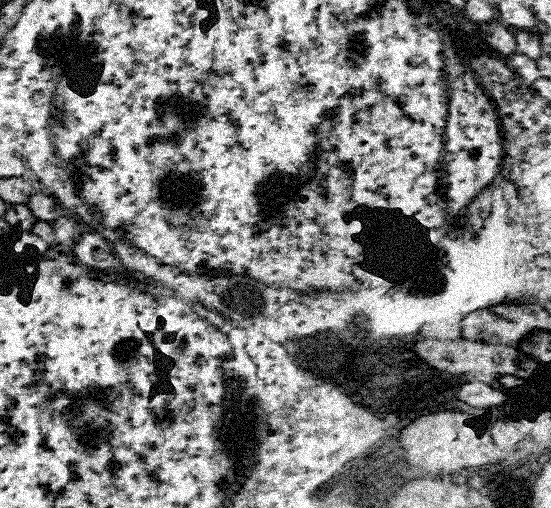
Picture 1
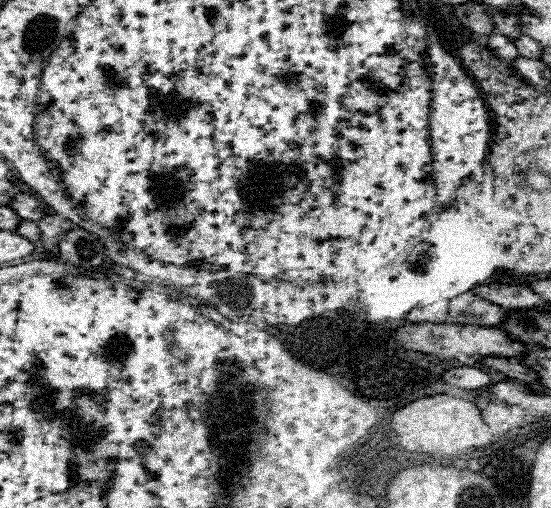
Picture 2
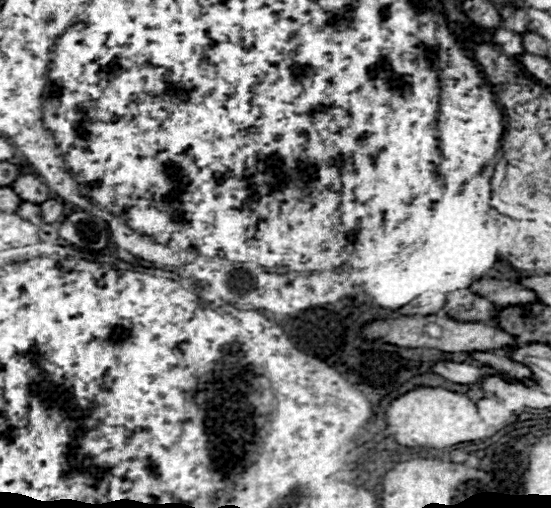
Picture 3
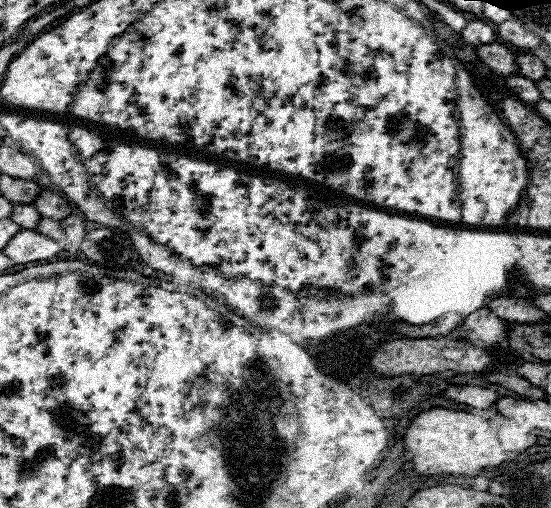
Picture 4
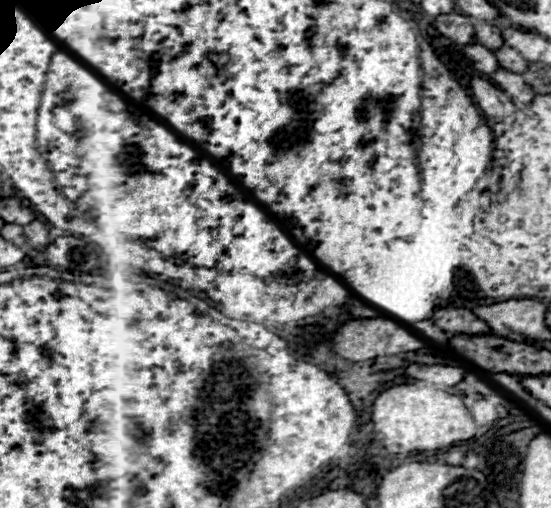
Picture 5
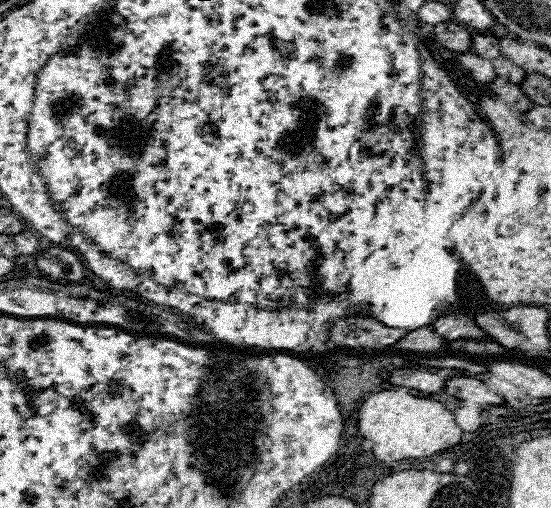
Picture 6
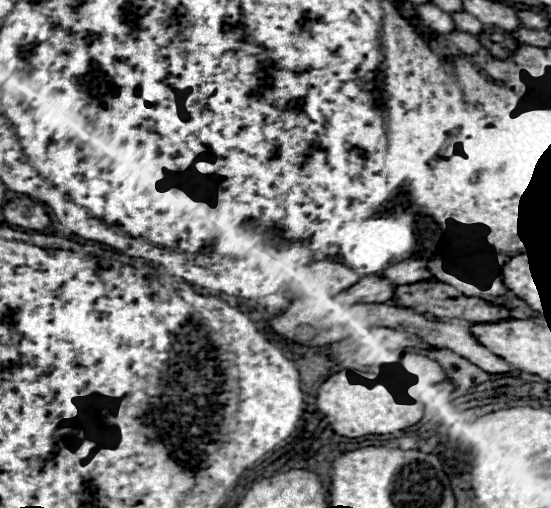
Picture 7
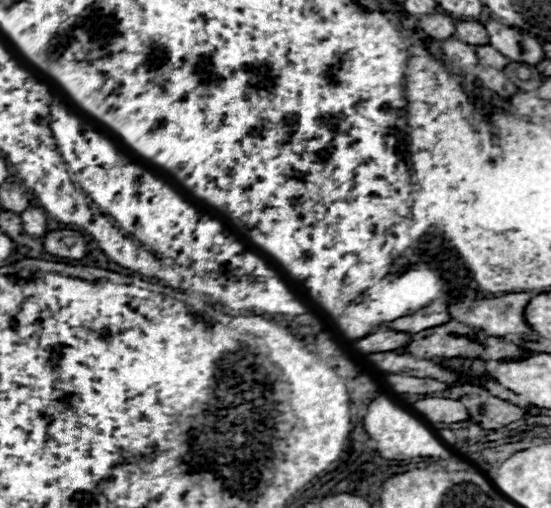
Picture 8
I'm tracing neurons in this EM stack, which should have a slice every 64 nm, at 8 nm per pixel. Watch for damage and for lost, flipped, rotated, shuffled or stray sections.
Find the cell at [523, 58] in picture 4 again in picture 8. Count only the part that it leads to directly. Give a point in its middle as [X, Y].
[473, 33]

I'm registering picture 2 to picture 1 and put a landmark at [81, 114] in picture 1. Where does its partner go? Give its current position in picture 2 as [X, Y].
[65, 114]

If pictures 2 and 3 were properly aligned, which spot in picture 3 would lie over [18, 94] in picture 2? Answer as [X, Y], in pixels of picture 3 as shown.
[28, 77]

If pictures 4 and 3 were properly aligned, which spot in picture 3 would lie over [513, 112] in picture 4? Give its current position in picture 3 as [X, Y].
[492, 62]

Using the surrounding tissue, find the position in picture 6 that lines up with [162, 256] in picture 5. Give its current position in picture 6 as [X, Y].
[154, 284]

